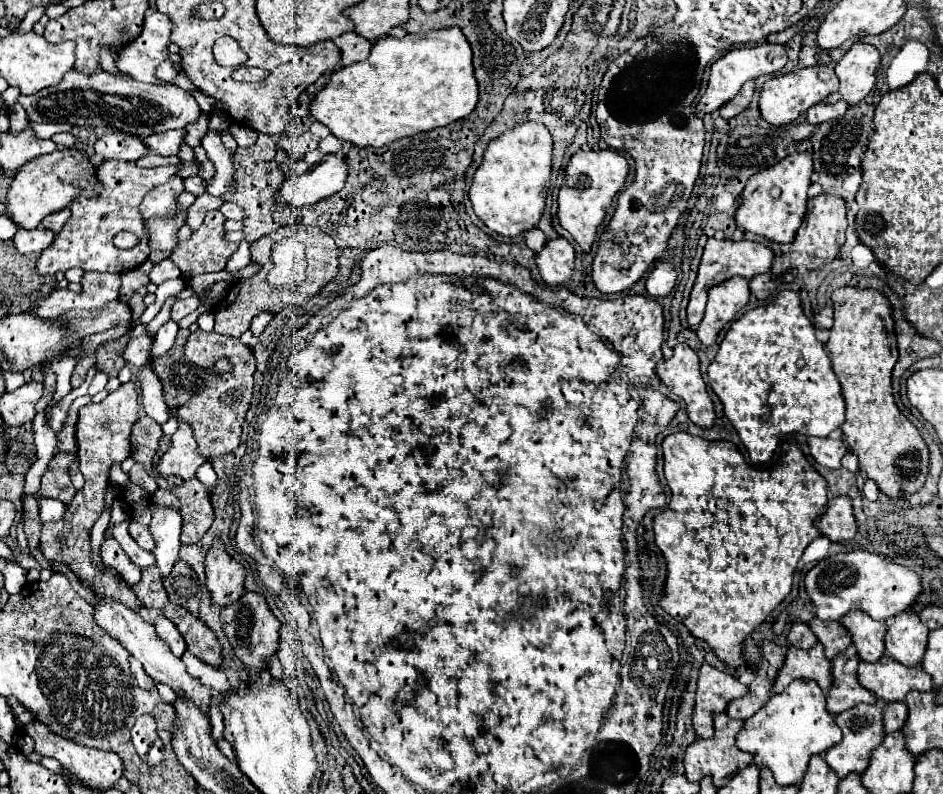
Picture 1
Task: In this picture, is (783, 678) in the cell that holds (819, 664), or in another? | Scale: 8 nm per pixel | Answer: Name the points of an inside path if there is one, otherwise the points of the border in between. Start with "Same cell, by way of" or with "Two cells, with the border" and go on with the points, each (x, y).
Same cell, by way of (797, 663)

